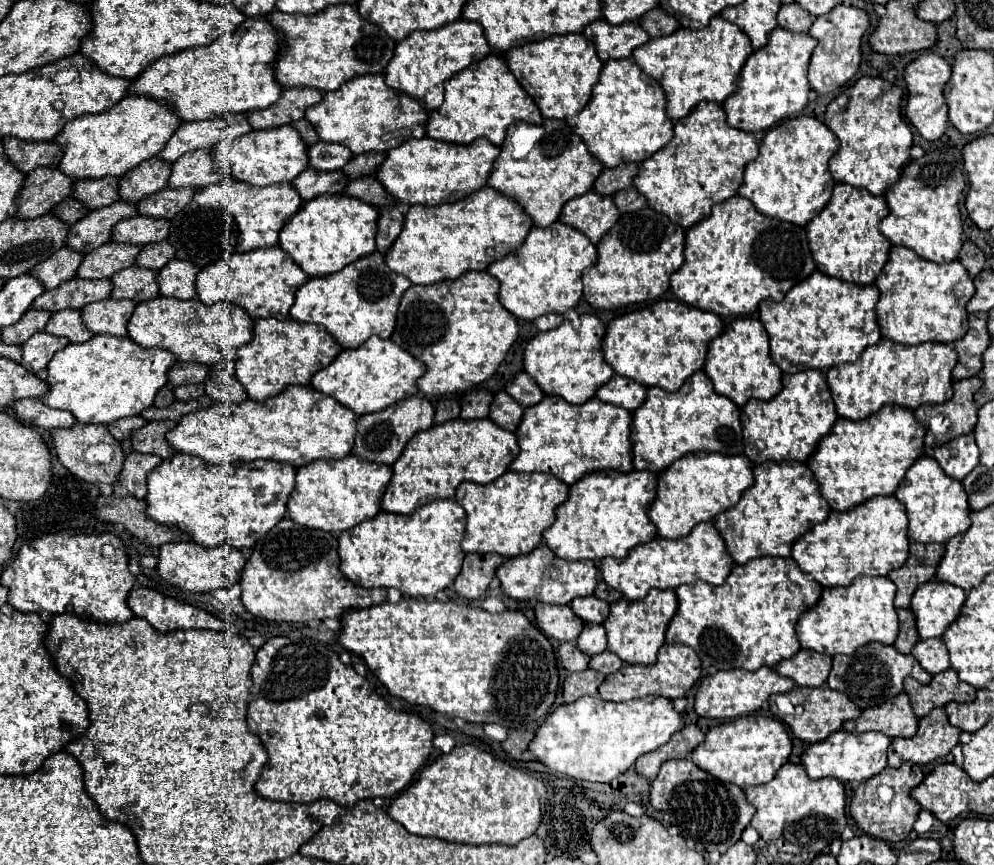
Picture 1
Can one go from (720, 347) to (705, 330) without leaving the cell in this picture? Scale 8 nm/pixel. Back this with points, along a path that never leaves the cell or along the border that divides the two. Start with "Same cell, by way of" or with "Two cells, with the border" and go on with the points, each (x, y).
Two cells, with the border (703, 370), (708, 345), (712, 339), (720, 335), (725, 324)

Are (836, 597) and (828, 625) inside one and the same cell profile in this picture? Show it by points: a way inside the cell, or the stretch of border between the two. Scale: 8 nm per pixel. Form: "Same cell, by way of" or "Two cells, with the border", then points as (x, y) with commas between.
Same cell, by way of (833, 611)

